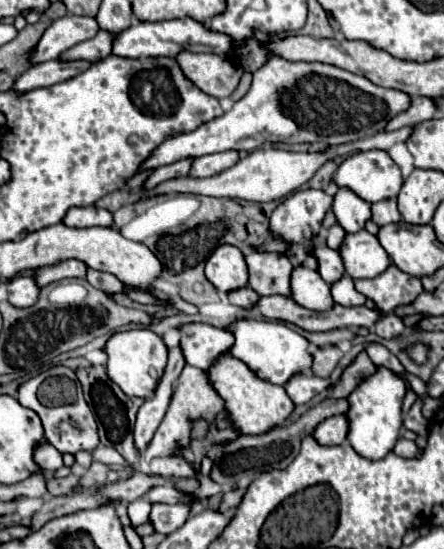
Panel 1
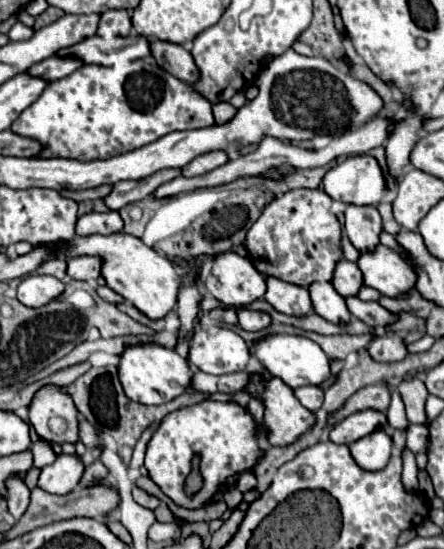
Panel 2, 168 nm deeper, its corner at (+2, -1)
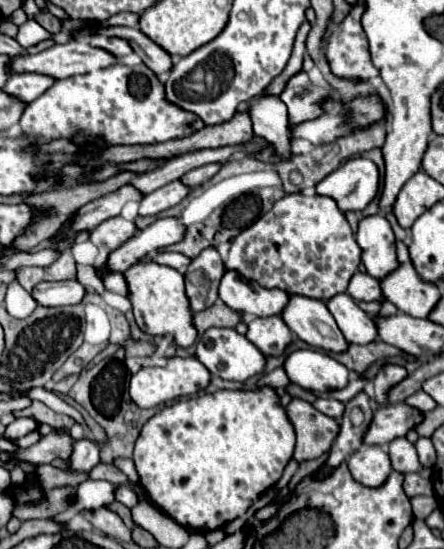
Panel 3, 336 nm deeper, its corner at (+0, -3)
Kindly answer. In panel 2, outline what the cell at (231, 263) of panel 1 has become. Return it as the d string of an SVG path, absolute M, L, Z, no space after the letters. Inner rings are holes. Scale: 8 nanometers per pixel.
M225 252L215 258L205 288L223 304L239 308L261 300L265 296L267 282L247 258L235 252Z

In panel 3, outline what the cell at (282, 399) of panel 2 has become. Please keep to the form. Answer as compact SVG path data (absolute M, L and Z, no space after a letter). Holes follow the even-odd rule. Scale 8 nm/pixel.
M293 398L285 408L289 422L295 428L297 444L295 444L295 460L311 460L327 452L339 434L339 422L317 412L309 402L301 398Z

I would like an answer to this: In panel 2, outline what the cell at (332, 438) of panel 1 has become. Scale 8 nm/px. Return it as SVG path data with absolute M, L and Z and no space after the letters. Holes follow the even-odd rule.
M363 410L363 412L355 412L351 416L347 416L345 420L341 420L339 424L335 424L329 432L329 438L335 444L351 444L379 428L383 428L383 420L385 414L379 410Z

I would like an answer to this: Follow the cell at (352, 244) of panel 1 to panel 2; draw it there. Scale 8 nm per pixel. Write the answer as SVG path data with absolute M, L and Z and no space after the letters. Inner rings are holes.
M379 244L375 252L361 254L357 266L363 272L365 286L379 290L389 298L403 298L415 290L415 270L391 248Z

